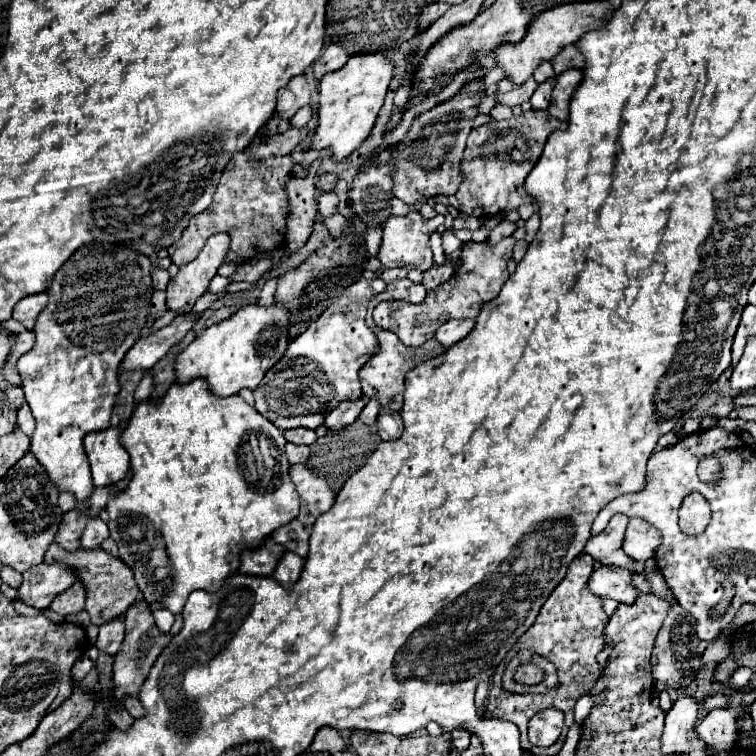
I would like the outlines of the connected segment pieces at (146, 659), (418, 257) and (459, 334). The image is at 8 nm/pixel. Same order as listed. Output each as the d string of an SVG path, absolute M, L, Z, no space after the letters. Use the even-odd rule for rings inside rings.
M137 600L135 604L131 604L125 612L125 640L123 646L119 650L119 656L115 656L115 664L113 664L113 694L115 700L121 702L125 694L137 696L139 688L151 668L151 664L155 662L155 658L159 656L159 652L163 650L163 644L167 644L167 640L171 638L169 634L163 634L153 618L153 610L147 606L147 600Z
M411 210L407 216L391 216L383 224L383 242L379 248L377 258L385 268L395 268L395 266L407 266L407 268L419 268L419 270L429 270L433 264L433 254L429 248L429 234L437 230L445 222L443 214L437 214L435 218L423 218L417 210Z
M447 320L445 324L439 326L439 330L435 332L433 338L441 346L449 348L449 346L457 344L459 340L463 340L471 332L471 328L473 328L473 320Z

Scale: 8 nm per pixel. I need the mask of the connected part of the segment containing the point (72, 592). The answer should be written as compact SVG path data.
M77 580L73 586L69 586L65 592L61 592L59 596L55 596L55 600L51 602L51 610L57 612L59 616L69 616L75 612L81 612L85 608L85 600L87 600L87 592L85 592L85 584L81 580Z

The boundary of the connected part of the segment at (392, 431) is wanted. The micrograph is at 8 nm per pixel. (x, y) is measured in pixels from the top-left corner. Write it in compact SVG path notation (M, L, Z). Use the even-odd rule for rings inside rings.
M381 410L377 416L377 434L381 440L395 440L403 432L403 420L399 412L393 410Z

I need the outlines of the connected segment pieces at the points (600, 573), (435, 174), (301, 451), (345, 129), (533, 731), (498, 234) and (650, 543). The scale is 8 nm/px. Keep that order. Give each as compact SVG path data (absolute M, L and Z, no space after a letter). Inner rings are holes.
M599 566L591 572L589 590L599 598L613 598L623 604L635 602L635 588L631 586L629 570L617 566Z
M479 80L467 82L451 100L437 104L425 114L419 114L405 138L397 144L389 144L391 148L391 178L393 178L393 194L405 204L415 204L423 196L435 194L455 194L461 184L461 172L457 168L465 140L471 132L471 120L477 116L477 102L483 90ZM475 82L475 86L473 86Z
M287 442L285 452L287 452L287 458L289 458L289 464L303 464L309 458L309 446L299 446L299 444Z
M381 54L351 56L341 70L323 76L319 80L317 92L319 120L307 152L329 152L333 160L343 160L355 148L359 148L375 124L391 78L393 78L393 64Z
M545 708L529 720L529 740L533 746L551 746L561 734L563 712L557 708Z
M503 220L491 234L489 234L489 238L487 240L491 240L491 242L495 242L495 240L501 240L503 236L511 236L513 232L515 232L515 224L513 222L509 222L509 220Z
M629 518L625 538L623 538L623 552L633 560L649 560L655 556L655 548L659 546L659 532L651 528L651 524L643 522L641 518Z

